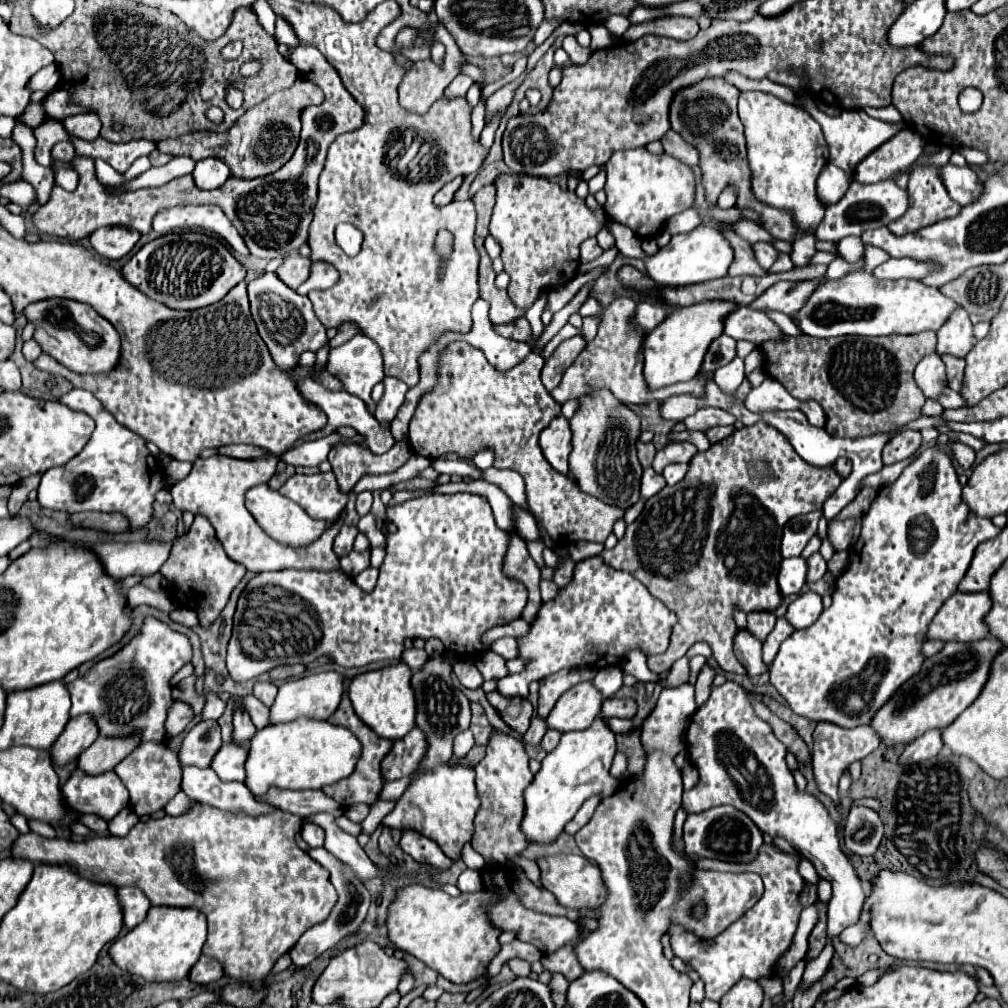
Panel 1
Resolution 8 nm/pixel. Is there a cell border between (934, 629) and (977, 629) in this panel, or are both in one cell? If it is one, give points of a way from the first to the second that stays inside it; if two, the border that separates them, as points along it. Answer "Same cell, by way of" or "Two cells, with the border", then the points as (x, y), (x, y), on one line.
Same cell, by way of (951, 631), (974, 623)

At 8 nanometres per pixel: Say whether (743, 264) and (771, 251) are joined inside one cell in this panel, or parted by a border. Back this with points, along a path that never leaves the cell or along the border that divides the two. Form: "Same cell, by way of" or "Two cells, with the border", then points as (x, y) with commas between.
Two cells, with the border (752, 245), (755, 256), (759, 261), (759, 264), (765, 270), (768, 271)

